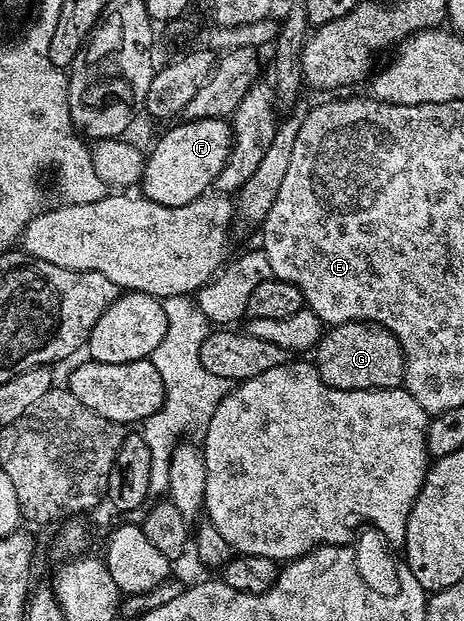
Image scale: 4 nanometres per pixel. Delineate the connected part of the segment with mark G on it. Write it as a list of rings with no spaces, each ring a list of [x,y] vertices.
[[[339,323],[330,326],[315,348],[315,366],[327,385],[344,391],[378,391],[405,382],[405,358],[399,341],[375,323]]]

